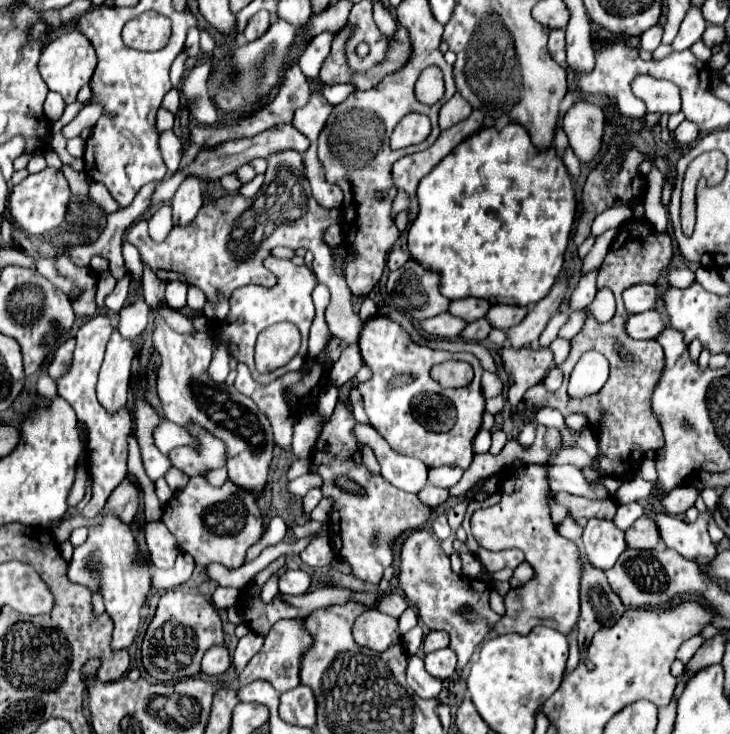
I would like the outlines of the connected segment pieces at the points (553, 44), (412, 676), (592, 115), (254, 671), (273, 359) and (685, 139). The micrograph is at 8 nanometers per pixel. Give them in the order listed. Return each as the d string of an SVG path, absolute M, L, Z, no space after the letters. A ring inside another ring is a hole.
M552 29L550 31L550 41L548 41L548 51L552 55L552 59L560 65L564 65L566 61L566 51L564 51L566 43L564 43L564 31L562 29Z
M412 655L408 661L408 685L422 697L422 699L432 699L438 697L438 693L442 691L442 679L434 679L432 675L428 675L424 661L418 655Z
M576 103L564 117L564 131L580 163L590 163L600 155L606 117L598 105Z
M300 619L276 623L270 629L270 633L266 635L266 641L264 641L262 649L248 661L246 669L240 673L240 677L238 677L240 687L250 685L250 683L254 683L258 679L268 681L276 691L288 691L292 687L298 687L300 685L300 677L298 677L298 671L300 671L300 655L310 645L312 645L312 639L310 639L308 631L302 627L302 621Z
M276 323L266 327L256 341L256 369L260 373L286 365L300 347L300 331L292 323Z
M684 121L676 131L674 131L674 141L678 145L692 145L698 139L698 127L694 123Z

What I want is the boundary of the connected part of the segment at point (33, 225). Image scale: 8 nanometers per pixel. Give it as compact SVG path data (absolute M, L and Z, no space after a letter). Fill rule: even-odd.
M46 167L44 171L28 175L20 185L12 187L12 193L8 197L8 213L26 233L46 235L64 221L68 213L68 199L70 199L70 187L62 171Z

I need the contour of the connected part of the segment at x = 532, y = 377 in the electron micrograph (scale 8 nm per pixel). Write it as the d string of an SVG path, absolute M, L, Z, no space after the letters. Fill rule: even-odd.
M504 347L500 355L506 373L512 375L508 401L512 407L516 407L522 401L526 389L540 383L546 377L546 373L552 369L552 351L550 349L534 351L530 347L522 347L522 349Z

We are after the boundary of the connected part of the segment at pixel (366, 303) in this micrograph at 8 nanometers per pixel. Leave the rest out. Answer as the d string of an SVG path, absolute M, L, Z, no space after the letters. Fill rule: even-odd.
M368 296L362 298L362 305L359 311L359 316L363 321L368 320L370 317L376 315L378 309L376 307L375 301Z

